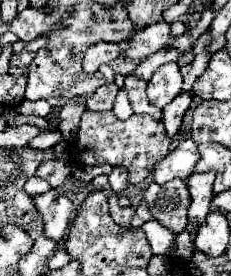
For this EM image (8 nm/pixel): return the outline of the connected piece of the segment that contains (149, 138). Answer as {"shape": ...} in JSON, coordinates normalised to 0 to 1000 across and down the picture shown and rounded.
{"shape":[[[364,402],[338,496],[312,518],[312,576],[338,598],[364,605],[407,605],[407,598],[528,598],[563,620],[563,663],[606,663],[623,656],[658,605],[719,569],[736,533],[736,496],[710,475],[710,453],[684,453],[658,424],[623,417],[571,417],[545,438],[502,431],[476,402]]]}

